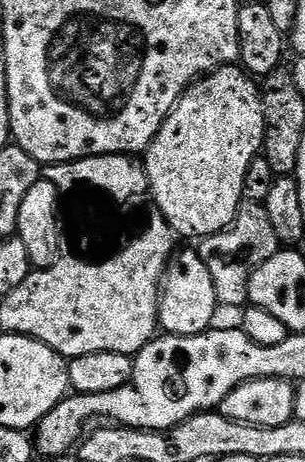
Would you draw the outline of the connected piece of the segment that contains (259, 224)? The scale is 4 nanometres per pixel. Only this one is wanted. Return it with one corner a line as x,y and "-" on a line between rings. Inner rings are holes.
250,201
239,205
236,218
224,231
203,237
197,245
201,261
212,274
216,298
221,307
243,307
247,303
247,283
255,268
280,250
276,232
269,221
265,205

